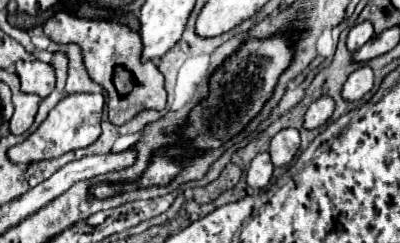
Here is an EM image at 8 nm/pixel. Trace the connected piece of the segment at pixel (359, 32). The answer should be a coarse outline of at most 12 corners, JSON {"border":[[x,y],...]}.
{"border":[[360,22],[348,34],[348,50],[358,50],[374,36],[370,22]]}

